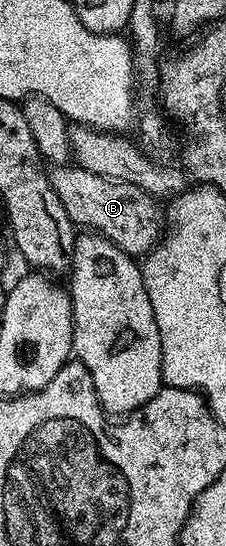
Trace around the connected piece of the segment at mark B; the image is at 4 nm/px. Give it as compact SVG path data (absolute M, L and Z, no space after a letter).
M58 164L49 171L52 188L60 196L60 204L64 204L64 212L74 221L75 227L86 232L103 234L116 248L120 248L125 254L131 256L145 256L158 245L164 234L164 210L159 199L142 191L133 183L118 182L98 176L94 172L86 171L77 164Z

